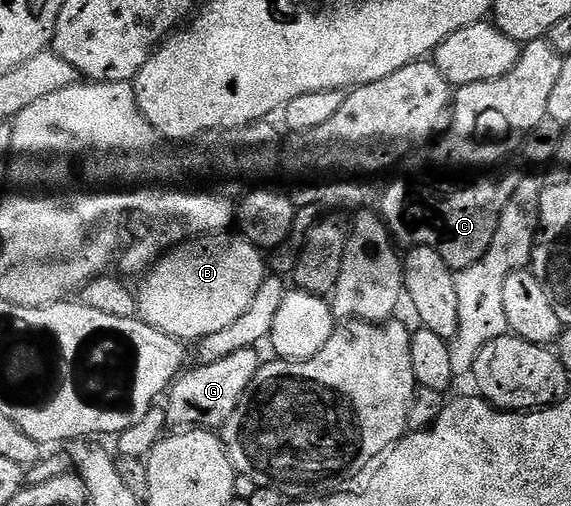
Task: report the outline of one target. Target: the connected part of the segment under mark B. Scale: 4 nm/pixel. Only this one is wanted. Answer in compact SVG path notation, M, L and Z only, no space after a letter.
M233 231L201 235L174 253L166 252L136 290L140 320L186 343L226 330L247 311L263 286L267 261L261 256L261 249Z

